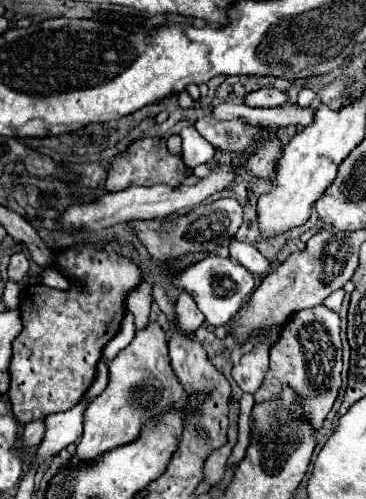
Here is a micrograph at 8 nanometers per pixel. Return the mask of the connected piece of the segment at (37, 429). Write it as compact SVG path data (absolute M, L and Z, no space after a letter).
M34 420L30 424L24 426L24 436L22 436L22 446L24 448L34 448L42 442L44 434L46 434L46 428L44 428L44 420Z

